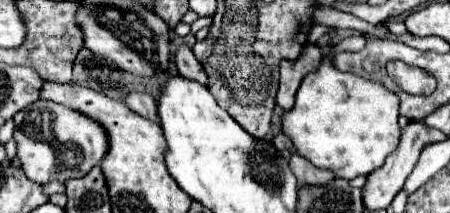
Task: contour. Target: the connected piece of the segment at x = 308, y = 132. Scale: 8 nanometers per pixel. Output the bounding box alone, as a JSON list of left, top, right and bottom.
[283,35,399,180]

